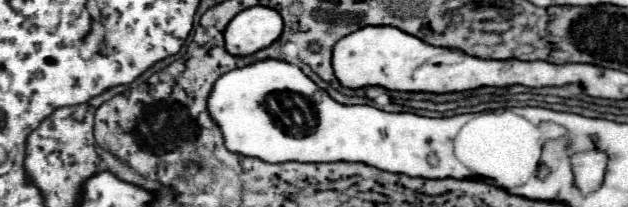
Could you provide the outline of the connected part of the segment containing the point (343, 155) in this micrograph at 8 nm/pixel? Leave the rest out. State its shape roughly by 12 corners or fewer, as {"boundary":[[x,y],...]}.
{"boundary":[[298,66],[220,76],[230,152],[474,178],[468,116],[344,106]]}

